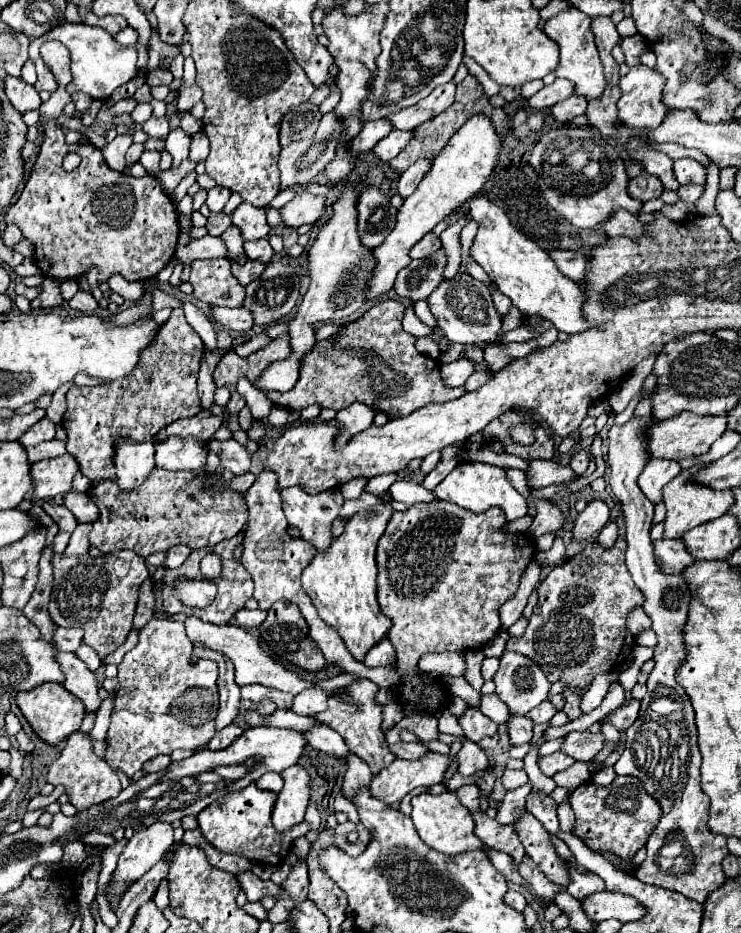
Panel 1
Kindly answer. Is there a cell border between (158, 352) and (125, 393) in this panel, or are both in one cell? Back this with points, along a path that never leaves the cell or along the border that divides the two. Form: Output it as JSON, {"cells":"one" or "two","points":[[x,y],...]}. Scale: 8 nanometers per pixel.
{"cells":"one","points":[[152,389],[128,400]]}

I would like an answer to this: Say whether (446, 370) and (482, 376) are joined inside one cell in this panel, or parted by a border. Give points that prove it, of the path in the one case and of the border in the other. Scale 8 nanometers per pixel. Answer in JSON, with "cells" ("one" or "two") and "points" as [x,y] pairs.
{"cells":"two","points":[[464,386],[465,381],[474,373],[474,370],[477,369]]}

